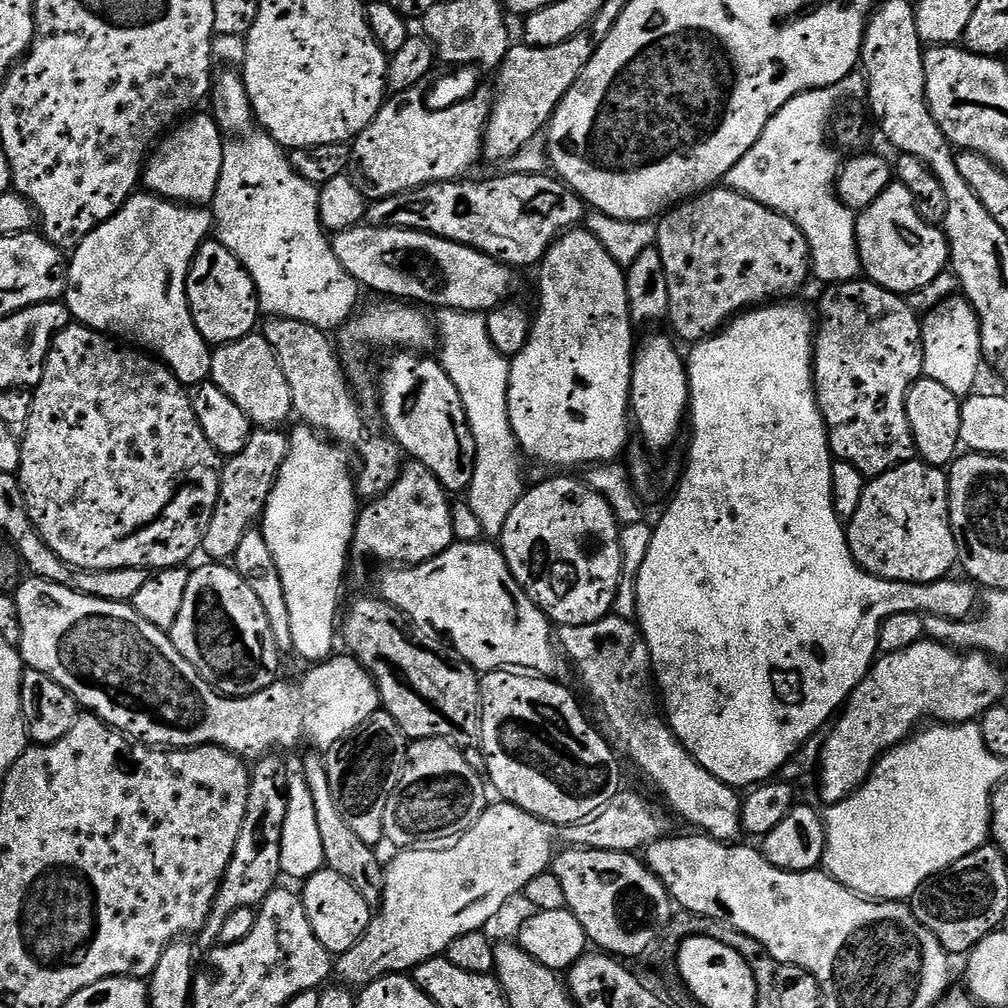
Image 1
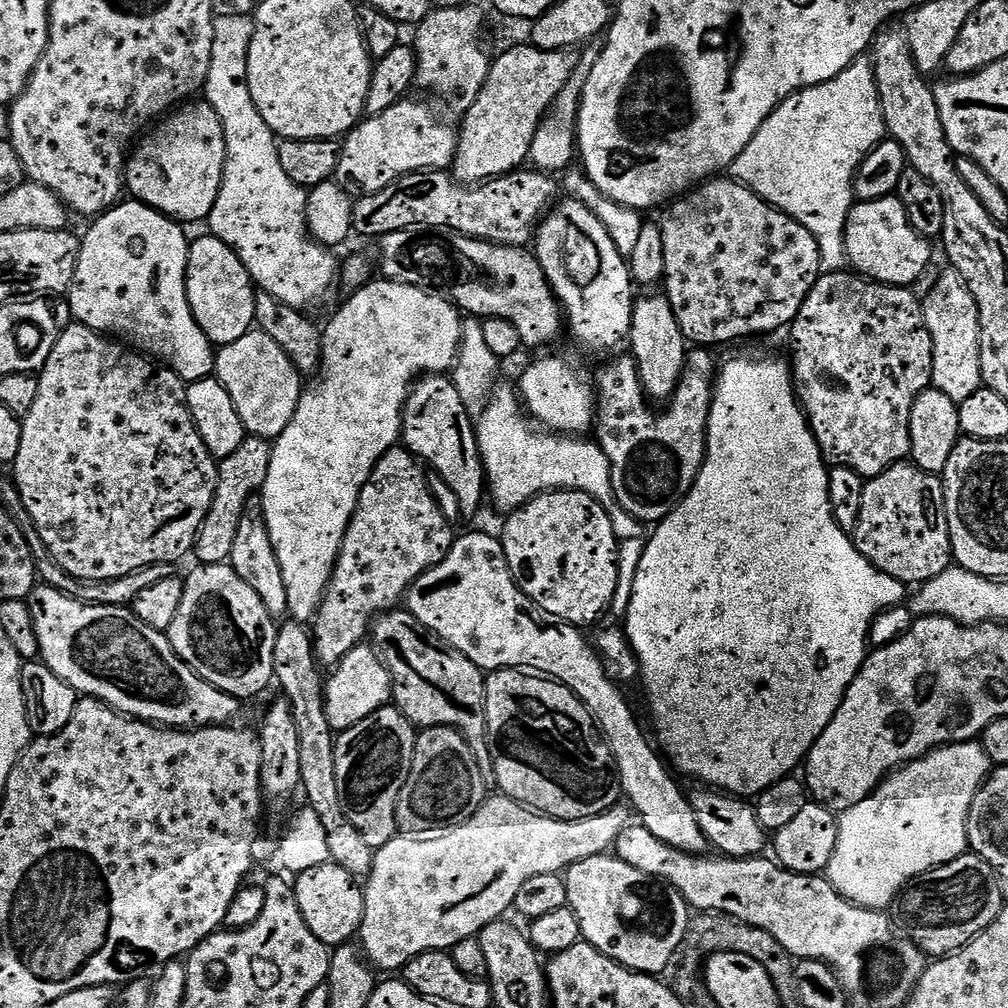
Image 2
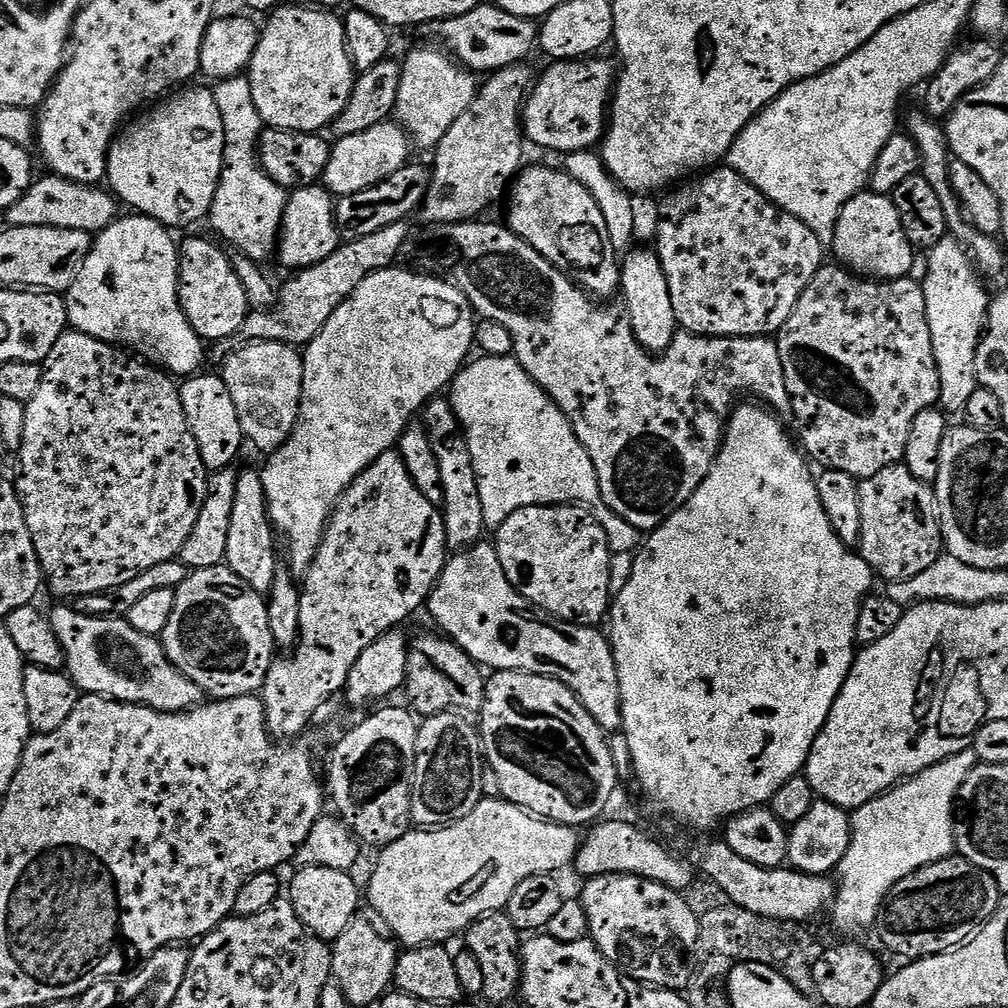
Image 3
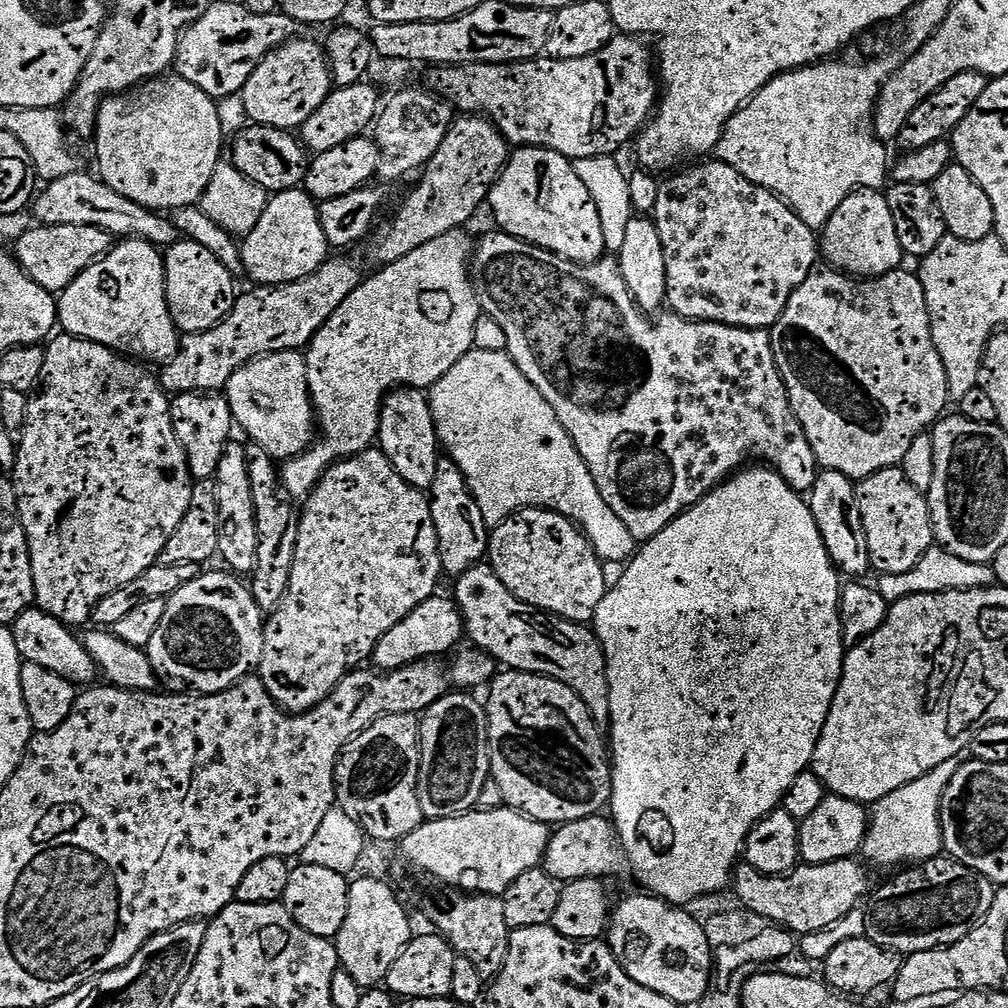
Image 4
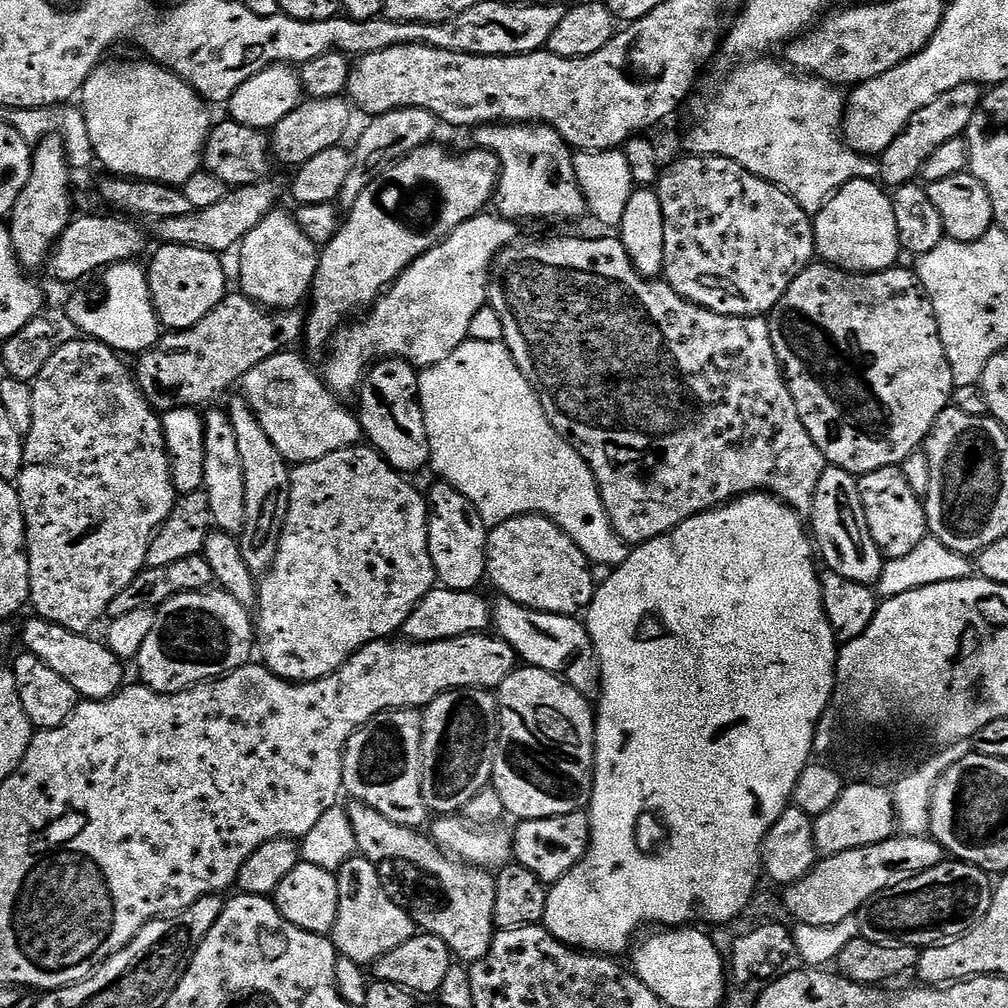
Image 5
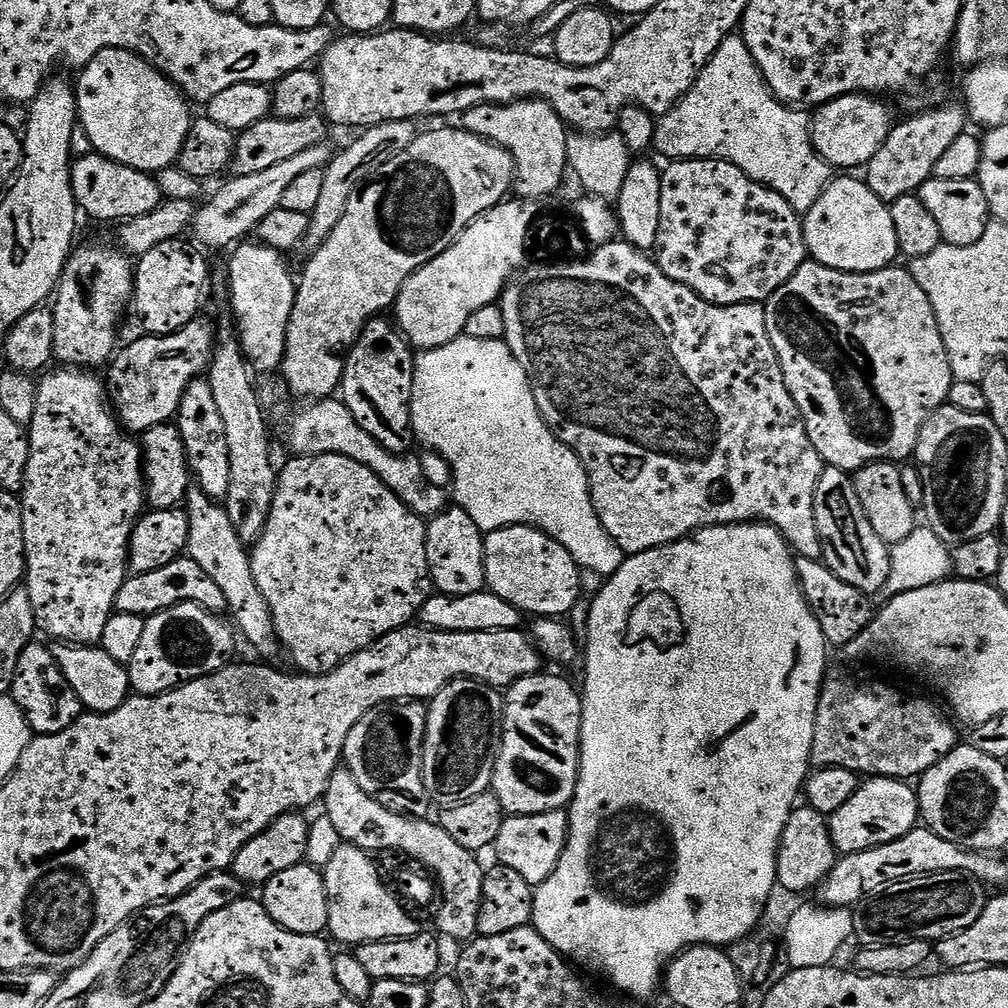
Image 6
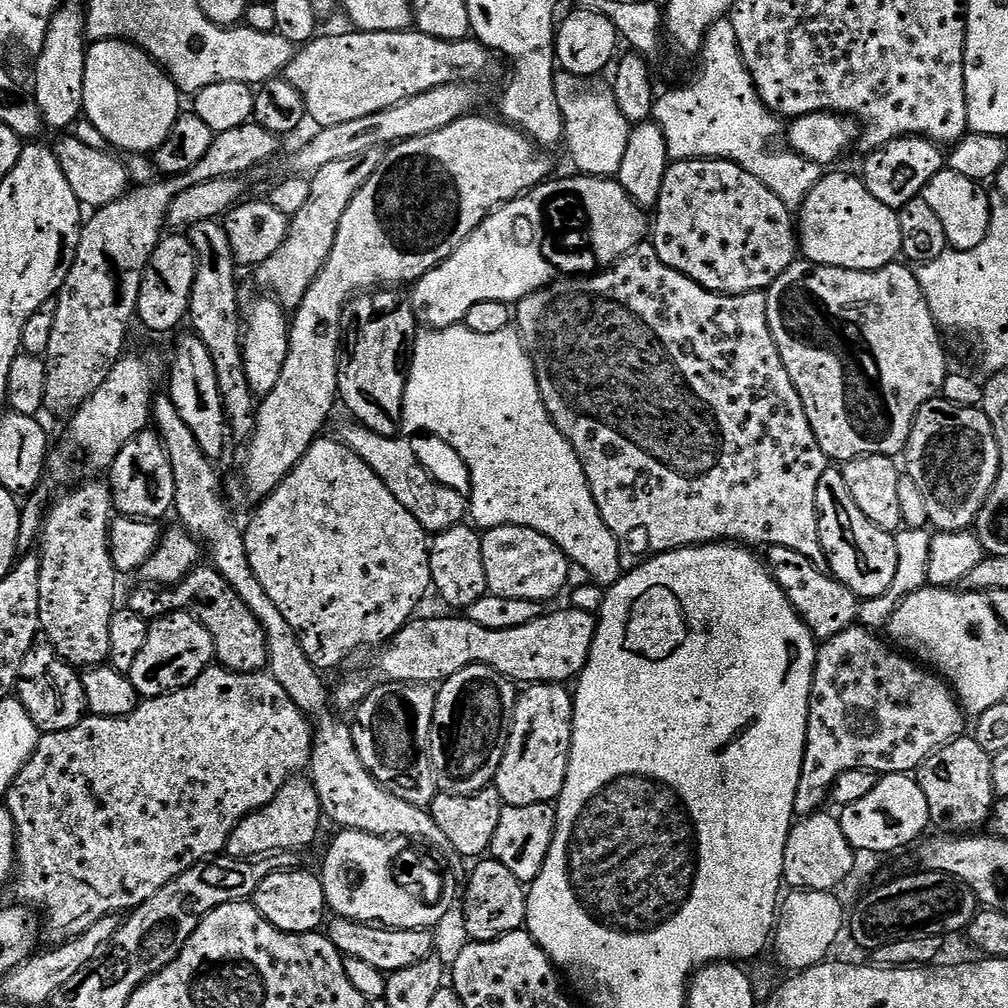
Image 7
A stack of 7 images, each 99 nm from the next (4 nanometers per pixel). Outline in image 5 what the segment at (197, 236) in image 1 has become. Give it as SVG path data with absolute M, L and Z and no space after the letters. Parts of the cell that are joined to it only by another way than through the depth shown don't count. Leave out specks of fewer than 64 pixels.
M129 262L127 264L111 264L103 269L104 293L100 296L100 301L92 305L84 296L76 296L68 304L68 316L81 328L85 337L102 342L108 348L112 348L117 354L124 352L136 352L143 354L149 352L156 346L162 335L162 325L156 317L156 311L150 298L150 286L148 285L148 273L143 267L139 268L139 263Z

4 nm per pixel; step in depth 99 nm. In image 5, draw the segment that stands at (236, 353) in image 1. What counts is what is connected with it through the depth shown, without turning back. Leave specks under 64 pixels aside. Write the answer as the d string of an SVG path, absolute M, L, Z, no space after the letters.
M285 350L266 358L266 362L258 362L258 366L254 366L254 370L250 370L242 378L242 388L243 384L243 399L254 410L258 422L262 422L262 430L266 430L270 442L274 442L278 454L282 454L289 465L326 458L326 454L334 454L334 450L339 448L355 448L365 439L365 434L360 429L359 415L344 405L347 403L324 383L321 373L310 368L296 350Z

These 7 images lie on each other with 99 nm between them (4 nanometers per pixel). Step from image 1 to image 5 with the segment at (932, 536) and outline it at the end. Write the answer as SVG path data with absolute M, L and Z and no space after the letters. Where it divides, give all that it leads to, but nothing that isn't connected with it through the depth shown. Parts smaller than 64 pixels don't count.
M899 466L874 470L859 477L858 494L866 514L866 526L870 526L870 538L874 538L885 561L906 558L910 550L914 550L918 542L929 535L924 501L914 494L914 490L910 490L910 482L906 482L906 474L902 474Z

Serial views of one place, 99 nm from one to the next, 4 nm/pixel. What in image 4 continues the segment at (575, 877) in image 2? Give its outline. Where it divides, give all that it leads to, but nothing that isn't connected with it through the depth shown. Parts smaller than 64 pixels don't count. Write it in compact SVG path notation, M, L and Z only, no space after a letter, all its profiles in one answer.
M640 894L644 896L628 896L625 900L615 901L614 907L610 912L610 923L606 929L606 943L609 948L612 949L614 958L621 964L626 970L626 974L630 978L634 978L634 982L638 982L638 986L646 986L646 990L654 990L654 994L662 994L666 998L670 998L678 1006L684 1006L684 1004L699 1005L704 999L704 996L708 994L710 988L714 984L714 949L711 944L708 943L706 934L704 933L704 924L699 920L696 921L694 917L680 906L669 906L659 896L651 894Z

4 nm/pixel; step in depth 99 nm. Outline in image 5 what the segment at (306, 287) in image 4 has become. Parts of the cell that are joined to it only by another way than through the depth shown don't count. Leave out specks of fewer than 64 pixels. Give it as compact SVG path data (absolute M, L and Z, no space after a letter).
M239 290L229 291L198 322L189 328L161 335L156 346L134 364L134 379L142 394L163 414L175 408L199 409L237 387L238 381L258 362L301 343L306 316L300 310L272 310L257 304Z

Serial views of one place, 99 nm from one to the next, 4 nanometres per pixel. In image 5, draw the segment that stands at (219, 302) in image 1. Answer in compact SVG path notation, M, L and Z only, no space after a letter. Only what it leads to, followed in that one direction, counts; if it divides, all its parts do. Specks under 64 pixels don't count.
M160 244L157 249L152 261L146 264L150 298L156 317L168 330L189 328L202 322L202 318L206 318L206 314L210 314L210 310L222 302L230 288L228 276L220 265L221 257L204 248L181 244Z

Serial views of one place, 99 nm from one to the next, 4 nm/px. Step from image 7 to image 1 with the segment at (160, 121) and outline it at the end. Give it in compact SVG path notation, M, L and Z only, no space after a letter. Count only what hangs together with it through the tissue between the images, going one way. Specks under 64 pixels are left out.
M211 114L195 116L173 127L155 145L154 151L147 157L142 173L143 187L148 187L145 189L151 195L181 206L211 205L218 186L218 174L222 174L225 133L216 123L215 116Z

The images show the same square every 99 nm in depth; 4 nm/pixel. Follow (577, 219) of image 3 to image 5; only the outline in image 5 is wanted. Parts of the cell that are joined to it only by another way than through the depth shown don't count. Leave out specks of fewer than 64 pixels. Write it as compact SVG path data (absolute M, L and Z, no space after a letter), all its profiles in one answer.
M481 124L475 129L474 135L481 149L487 150L495 154L500 160L500 180L496 183L496 194L494 197L494 208L499 215L503 216L505 220L513 222L521 222L520 220L576 220L586 212L586 205L584 202L584 195L576 181L574 174L574 162L572 157L574 155L573 149L568 147L568 144L547 124Z

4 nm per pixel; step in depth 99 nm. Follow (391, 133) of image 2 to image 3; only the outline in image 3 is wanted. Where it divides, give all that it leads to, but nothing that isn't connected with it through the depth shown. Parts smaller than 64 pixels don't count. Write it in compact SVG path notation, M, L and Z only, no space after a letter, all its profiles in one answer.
M385 122L378 126L370 126L370 130L362 130L362 134L350 134L339 137L332 144L330 162L326 162L323 187L339 198L358 194L370 186L380 184L390 178L405 164L409 163L408 148L410 141L407 132L395 122Z

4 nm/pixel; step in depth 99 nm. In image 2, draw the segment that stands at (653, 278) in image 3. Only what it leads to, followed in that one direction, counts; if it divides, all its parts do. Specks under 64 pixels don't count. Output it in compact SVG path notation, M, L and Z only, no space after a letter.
M644 294L632 306L632 329L628 331L628 340L632 344L630 355L636 361L640 386L645 396L652 402L667 402L676 393L680 376L684 372L684 359L688 357L690 348L674 318L674 310L667 295L648 295L652 294Z

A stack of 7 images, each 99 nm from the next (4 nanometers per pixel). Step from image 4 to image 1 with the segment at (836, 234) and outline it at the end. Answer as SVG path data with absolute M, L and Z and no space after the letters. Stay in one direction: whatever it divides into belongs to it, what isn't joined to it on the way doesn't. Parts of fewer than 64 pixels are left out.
M893 182L881 196L856 217L856 249L860 255L860 267L863 275L891 292L907 294L922 290L929 282L934 282L950 264L948 238L943 227L927 224L914 206L914 194L898 182Z

